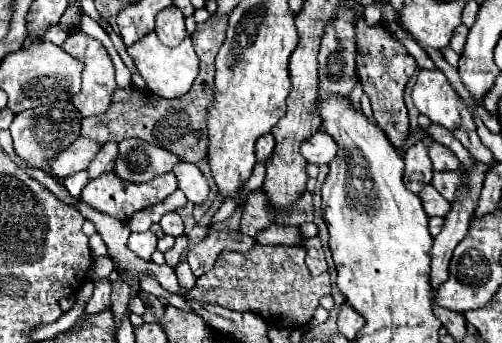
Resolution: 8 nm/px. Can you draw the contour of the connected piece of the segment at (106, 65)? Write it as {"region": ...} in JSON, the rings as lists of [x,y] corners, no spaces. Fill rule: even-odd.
{"region":[[[74,31],[62,43],[62,49],[66,49],[66,53],[70,53],[72,57],[76,57],[84,63],[82,89],[78,95],[72,97],[72,103],[76,105],[76,109],[82,113],[82,117],[106,113],[110,103],[112,103],[112,93],[116,91],[116,81],[114,81],[114,65],[112,65],[112,59],[108,57],[108,51],[104,49],[104,45],[98,39],[86,35],[84,31]]]}

